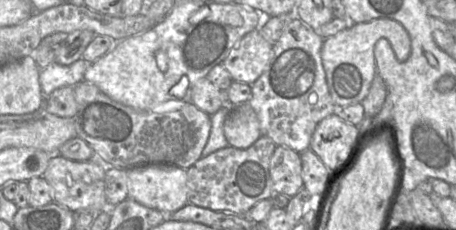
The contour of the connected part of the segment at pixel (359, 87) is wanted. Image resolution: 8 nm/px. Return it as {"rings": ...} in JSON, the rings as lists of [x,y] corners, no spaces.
{"rings":[[[376,19],[366,23],[358,24],[349,23],[349,26],[345,30],[334,36],[324,39],[321,50],[322,65],[326,74],[328,90],[334,104],[336,105],[336,108],[344,108],[354,104],[362,103],[367,96],[372,81],[376,76],[374,47],[376,42],[381,38],[385,38],[389,41],[398,61],[404,62],[408,59],[411,52],[410,37],[401,24],[391,19]]]}

